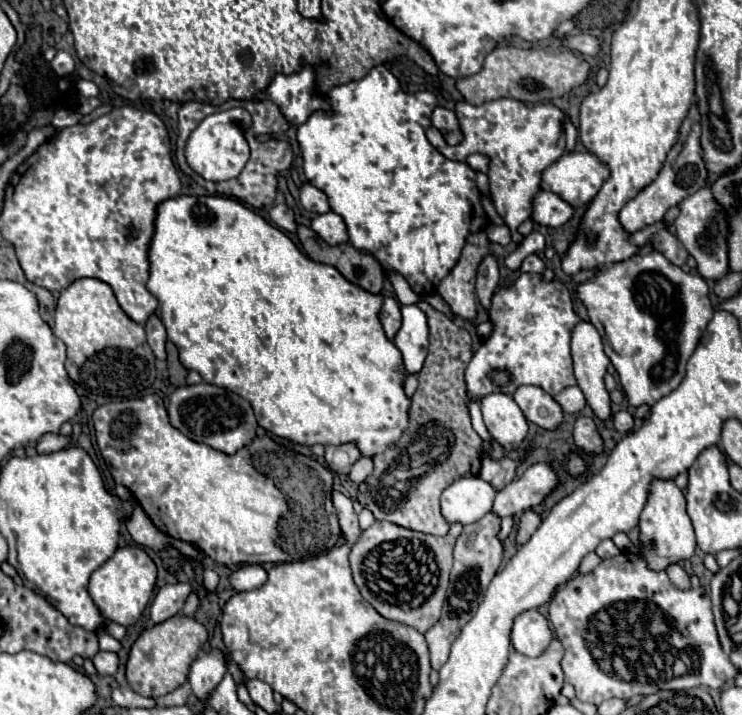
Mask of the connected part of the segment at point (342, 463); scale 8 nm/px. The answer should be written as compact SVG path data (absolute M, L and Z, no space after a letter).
M339 444L339 446L327 446L325 460L327 466L337 474L349 474L355 460L359 460L359 448L355 444Z

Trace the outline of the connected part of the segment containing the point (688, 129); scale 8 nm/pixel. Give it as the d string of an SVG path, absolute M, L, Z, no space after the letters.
M693 106L687 114L687 118L683 120L681 128L679 128L679 140L677 144L669 150L667 154L667 160L659 172L659 176L649 184L645 186L633 200L629 200L621 212L619 212L619 222L623 224L623 228L633 234L649 224L655 224L655 222L661 222L665 212L671 208L671 206L677 206L681 200L685 200L687 196L691 196L693 192L697 192L705 180L707 180L707 170L705 170L705 164L701 160L701 146L699 146L699 134L701 134L701 126L699 126L699 110L697 106Z

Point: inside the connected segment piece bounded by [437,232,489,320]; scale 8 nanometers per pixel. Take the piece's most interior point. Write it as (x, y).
(457, 288)

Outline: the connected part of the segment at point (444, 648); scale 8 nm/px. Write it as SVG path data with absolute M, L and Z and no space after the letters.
M485 514L481 520L463 526L463 532L457 538L455 544L455 560L453 560L453 570L451 570L451 584L447 590L447 600L441 612L441 618L435 622L433 628L427 630L425 640L429 644L429 652L431 652L431 666L433 670L439 670L449 656L451 644L457 640L461 626L465 626L467 620L473 618L473 614L477 612L477 606L483 600L483 594L491 582L491 578L495 576L501 558L503 558L503 544L497 538L499 532L499 518L495 514Z

